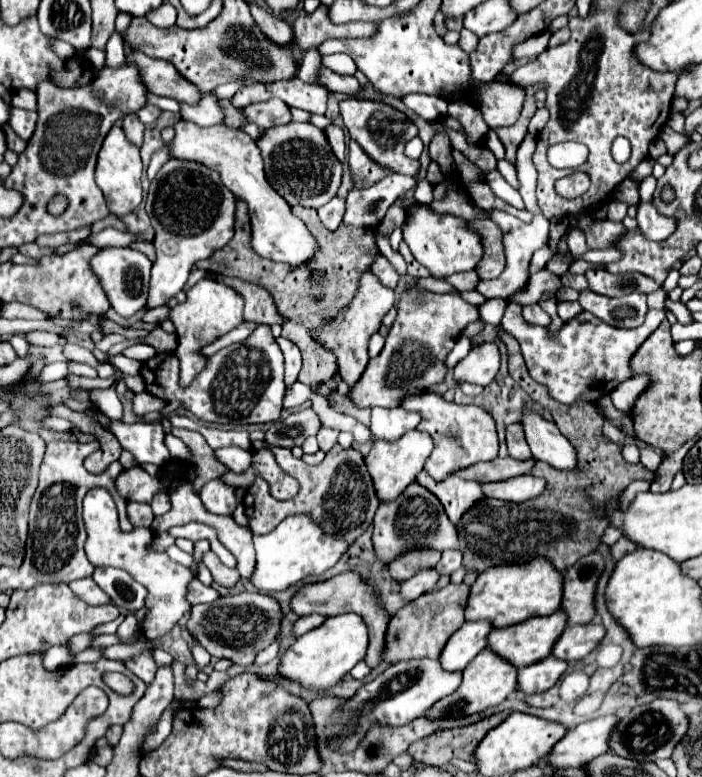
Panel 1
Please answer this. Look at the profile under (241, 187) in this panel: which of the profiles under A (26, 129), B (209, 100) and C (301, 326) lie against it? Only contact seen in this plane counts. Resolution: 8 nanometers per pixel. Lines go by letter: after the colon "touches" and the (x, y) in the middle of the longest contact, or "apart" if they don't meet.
A: apart
B: touches (201, 125)
C: touches (269, 257)

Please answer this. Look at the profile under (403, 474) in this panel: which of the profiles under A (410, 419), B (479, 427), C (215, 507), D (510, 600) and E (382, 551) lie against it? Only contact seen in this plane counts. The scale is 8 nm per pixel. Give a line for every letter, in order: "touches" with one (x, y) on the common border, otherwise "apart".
A: touches (397, 439)
B: touches (432, 441)
C: apart
D: apart
E: touches (399, 493)

